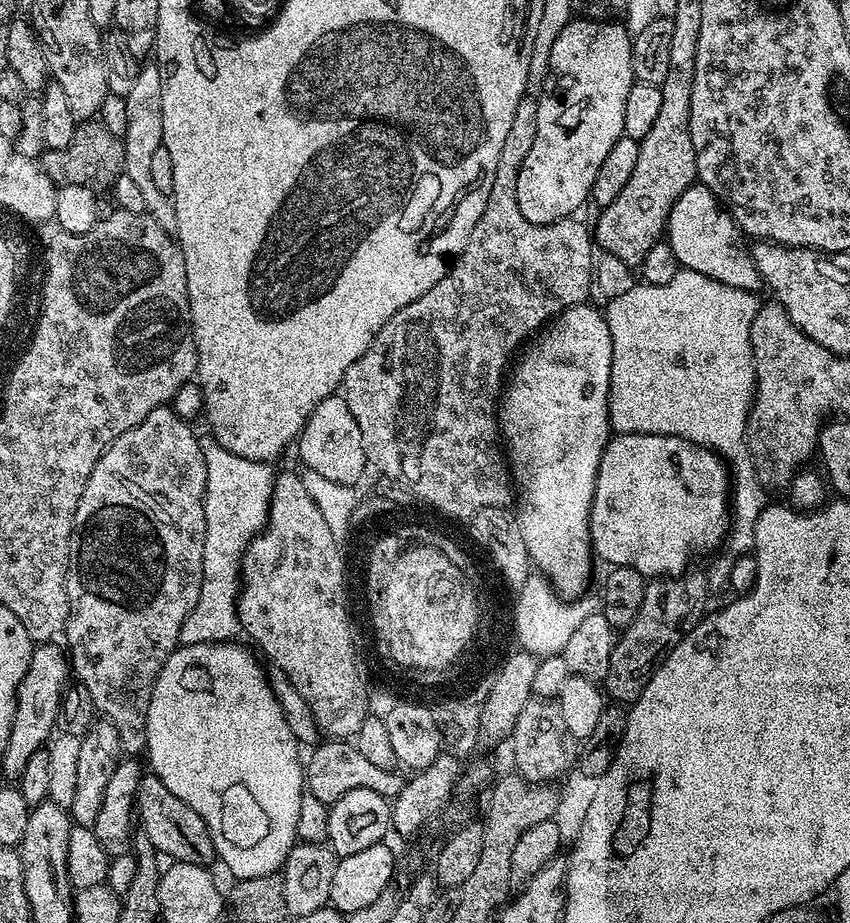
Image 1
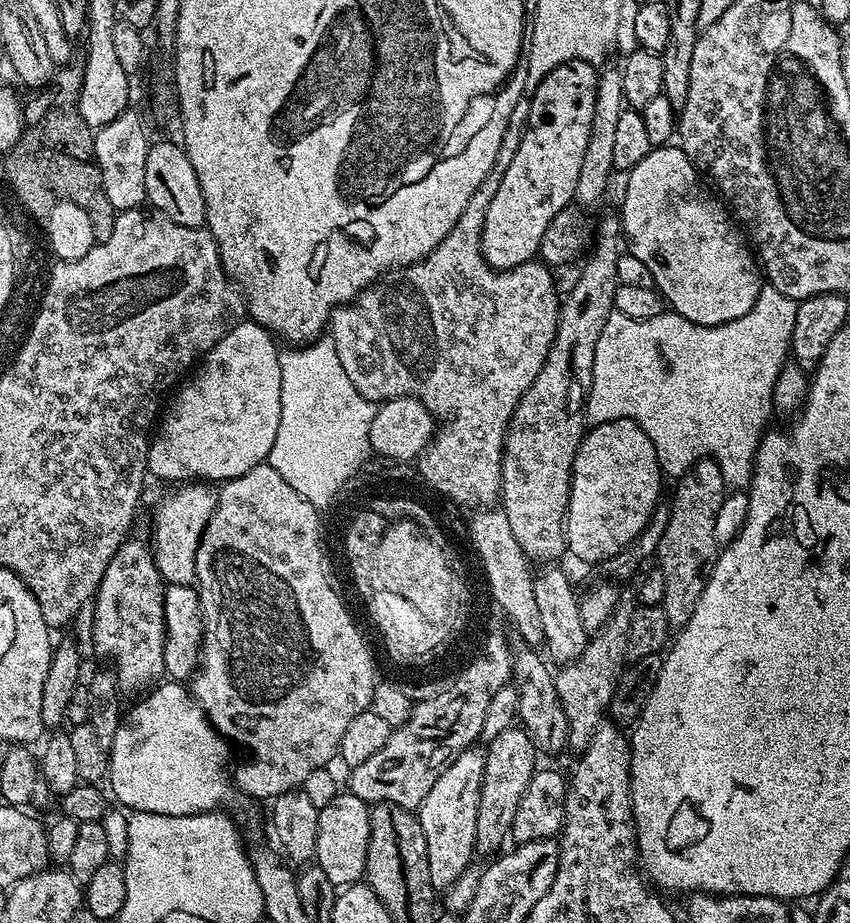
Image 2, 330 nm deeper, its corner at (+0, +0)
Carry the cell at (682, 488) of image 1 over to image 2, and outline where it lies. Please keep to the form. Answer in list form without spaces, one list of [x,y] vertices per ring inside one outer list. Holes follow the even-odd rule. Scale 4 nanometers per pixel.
[[[611,420],[597,424],[585,431],[574,466],[572,467],[572,489],[568,499],[568,518],[564,522],[564,533],[568,539],[567,551],[580,560],[601,562],[623,551],[639,532],[647,526],[652,512],[661,503],[660,463],[654,450],[654,442],[632,420]]]

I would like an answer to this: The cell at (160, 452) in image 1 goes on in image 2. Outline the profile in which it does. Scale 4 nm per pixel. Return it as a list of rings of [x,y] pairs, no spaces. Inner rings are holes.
[[[133,538],[125,539],[119,550],[114,554],[114,558],[110,558],[110,566],[106,566],[106,574],[102,578],[102,582],[96,591],[94,603],[91,605],[91,608],[93,607],[92,613],[90,613],[90,619],[92,621],[92,647],[97,657],[100,655],[105,656],[108,660],[112,660],[113,665],[111,664],[111,667],[116,673],[116,687],[121,693],[127,694],[127,692],[140,692],[136,694],[144,694],[153,686],[159,685],[162,677],[165,675],[162,650],[164,649],[164,589],[166,587],[166,582],[160,576],[156,560],[152,557],[151,547],[149,547],[145,541],[143,544],[140,540],[132,539]]]

